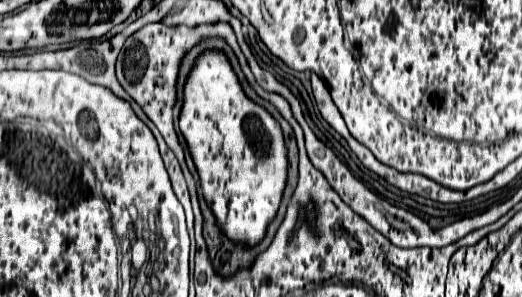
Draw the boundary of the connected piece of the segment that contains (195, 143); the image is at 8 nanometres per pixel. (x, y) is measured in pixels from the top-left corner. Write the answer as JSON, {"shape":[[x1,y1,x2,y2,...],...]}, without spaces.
{"shape":[[222,49,202,51,184,83,184,103,180,111,180,133,188,143,188,151,196,165,204,201,216,217,218,229,234,243,256,247,264,241,268,225,274,221,284,197,288,181,288,149,280,123,242,89,230,59]]}

